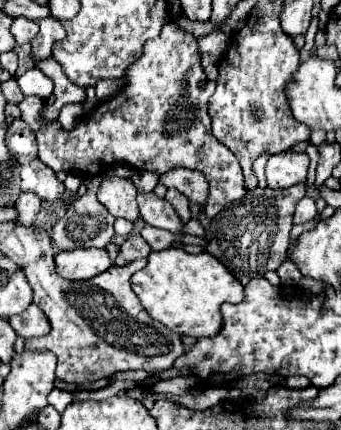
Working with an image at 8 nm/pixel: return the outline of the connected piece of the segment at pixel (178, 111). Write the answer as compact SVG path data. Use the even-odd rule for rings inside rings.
M167 23L161 29L161 35L149 43L145 43L145 53L141 59L137 59L129 71L127 71L127 85L121 89L119 95L111 97L109 101L101 101L91 113L87 113L71 131L65 131L59 121L45 125L39 119L39 111L45 105L39 97L25 97L19 103L21 119L35 131L37 145L39 145L39 157L41 161L57 171L67 173L81 173L81 175L103 175L111 165L127 163L141 171L153 171L153 173L165 173L173 167L187 167L201 171L209 181L209 203L207 203L207 217L213 219L225 205L241 199L245 195L243 189L243 175L241 167L237 163L237 157L215 139L211 133L211 117L209 117L209 97L215 91L215 81L209 81L203 67L201 67L201 55L197 49L197 39L181 29L177 23Z

